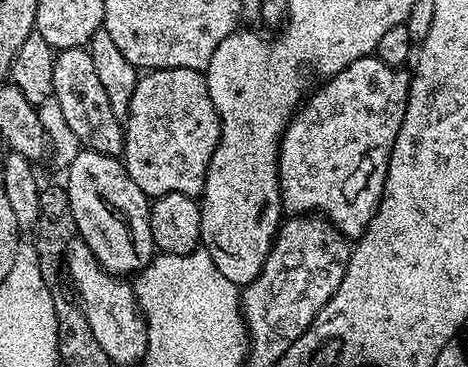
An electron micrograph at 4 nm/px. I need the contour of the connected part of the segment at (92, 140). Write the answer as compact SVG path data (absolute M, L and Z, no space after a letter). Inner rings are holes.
M66 48L59 51L54 60L54 92L52 96L58 100L66 122L73 127L74 134L81 147L94 152L102 152L102 156L120 158L124 152L124 127L121 119L116 117L114 108L110 108L110 100L98 80L94 60L90 60L87 49Z

